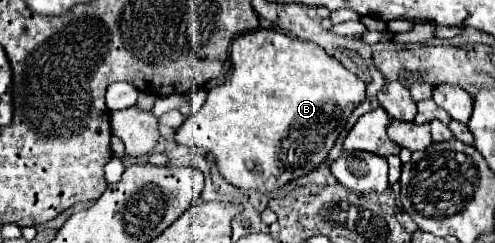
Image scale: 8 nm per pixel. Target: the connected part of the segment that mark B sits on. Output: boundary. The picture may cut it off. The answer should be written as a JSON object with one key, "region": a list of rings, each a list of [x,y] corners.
{"region":[[[254,30],[238,36],[230,54],[230,70],[224,84],[212,86],[204,106],[194,112],[178,130],[176,142],[204,148],[214,156],[220,174],[236,188],[276,192],[286,182],[318,168],[344,130],[352,110],[364,102],[364,82],[348,72],[322,46],[302,42],[278,30]]]}

